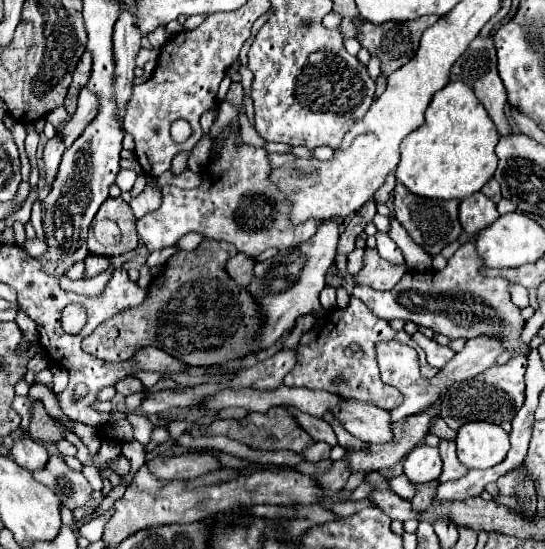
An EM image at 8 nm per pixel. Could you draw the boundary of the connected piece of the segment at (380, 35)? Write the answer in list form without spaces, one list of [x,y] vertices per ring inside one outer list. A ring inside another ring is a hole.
[[[421,16],[411,22],[383,22],[381,26],[361,22],[357,40],[381,58],[381,72],[389,76],[415,56],[423,30],[435,24],[435,20],[437,16]]]

